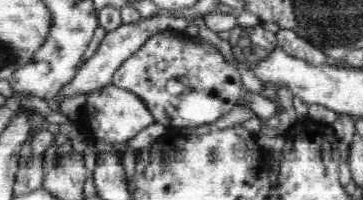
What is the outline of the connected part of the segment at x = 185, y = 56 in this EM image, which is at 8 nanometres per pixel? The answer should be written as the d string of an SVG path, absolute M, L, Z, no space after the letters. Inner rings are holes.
M161 30L149 39L112 77L111 85L136 94L149 107L155 122L165 127L187 128L211 124L227 115L242 95L242 79L219 49L207 43L189 42L179 30Z

